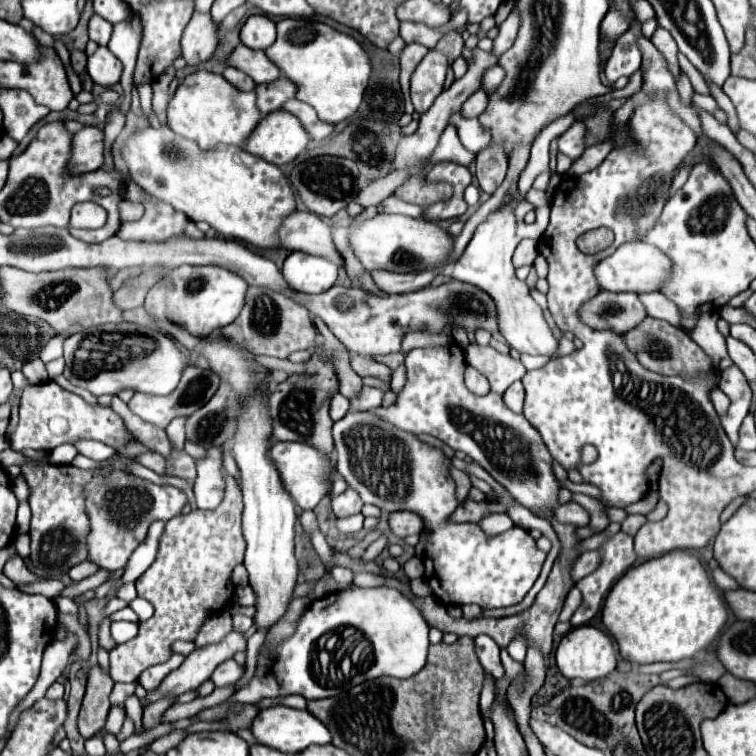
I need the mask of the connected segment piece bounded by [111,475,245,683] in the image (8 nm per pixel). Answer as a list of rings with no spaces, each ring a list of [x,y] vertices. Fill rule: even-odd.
[[[227,475],[227,493],[219,509],[191,511],[189,515],[177,515],[165,523],[157,557],[151,567],[137,579],[139,597],[147,599],[155,607],[155,613],[151,619],[139,625],[137,637],[117,645],[111,651],[113,681],[135,683],[141,671],[171,657],[173,641],[193,641],[199,627],[231,601],[231,571],[235,565],[243,563],[245,553],[241,513],[241,491],[235,479]]]

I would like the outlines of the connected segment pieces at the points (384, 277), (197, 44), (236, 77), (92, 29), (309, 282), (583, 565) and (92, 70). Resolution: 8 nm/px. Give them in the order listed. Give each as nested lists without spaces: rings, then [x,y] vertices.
[[[441,269],[433,271],[421,271],[421,273],[391,273],[391,271],[371,271],[371,277],[375,285],[387,293],[411,293],[419,291],[421,287],[427,287],[435,275],[439,275]]]
[[[195,11],[183,31],[183,41],[181,41],[187,65],[197,65],[201,61],[207,61],[213,55],[217,43],[219,43],[217,25],[213,23],[211,15]]]
[[[227,67],[227,69],[223,71],[223,77],[225,77],[233,87],[237,87],[239,91],[253,91],[253,89],[255,89],[255,81],[253,81],[249,75],[245,75],[243,71],[239,71],[239,69]]]
[[[93,15],[89,19],[89,39],[95,41],[97,45],[107,45],[109,43],[111,29],[113,29],[113,25],[99,15]]]
[[[293,251],[283,263],[283,277],[299,293],[323,293],[335,285],[337,267],[331,261]]]
[[[595,549],[595,551],[585,551],[577,561],[575,561],[575,567],[573,567],[573,579],[579,581],[583,579],[585,575],[593,573],[601,563],[601,551]]]
[[[99,47],[87,61],[87,73],[97,85],[103,87],[111,87],[119,83],[121,71],[123,71],[121,61],[107,47]]]

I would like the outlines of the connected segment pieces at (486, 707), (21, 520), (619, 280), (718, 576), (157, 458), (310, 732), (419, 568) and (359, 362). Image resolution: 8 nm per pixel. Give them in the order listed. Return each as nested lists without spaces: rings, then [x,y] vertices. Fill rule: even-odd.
[[[485,681],[485,687],[481,691],[481,713],[485,719],[491,719],[491,707],[493,707],[493,699],[495,699],[493,685],[495,685],[495,681],[491,681],[491,683]]]
[[[21,503],[19,511],[17,511],[17,533],[27,533],[29,531],[29,519],[31,519],[29,505]]]
[[[643,241],[625,243],[611,257],[603,259],[595,267],[595,275],[599,279],[601,289],[607,289],[607,291],[653,293],[653,291],[661,291],[663,283],[671,275],[671,259],[661,249],[657,249],[655,245],[649,245]]]
[[[713,569],[713,571],[711,571],[711,577],[713,577],[713,581],[715,581],[715,585],[717,585],[719,589],[723,589],[723,591],[727,591],[727,589],[735,589],[735,587],[739,587],[739,585],[735,583],[735,579],[733,579],[733,577],[729,577],[727,573],[723,573],[721,569]]]
[[[145,453],[145,455],[139,455],[139,463],[149,467],[151,471],[155,471],[157,475],[167,475],[167,469],[165,469],[165,459],[159,455],[159,453]]]
[[[277,705],[277,707],[269,707],[269,709],[259,711],[249,729],[251,729],[257,743],[267,745],[267,747],[277,749],[277,751],[287,753],[287,755],[295,755],[295,753],[307,749],[309,745],[331,743],[331,733],[327,733],[327,727],[315,715],[311,715],[309,711],[291,709],[285,705]]]
[[[413,557],[409,559],[405,565],[403,565],[403,571],[409,579],[415,579],[415,577],[423,577],[423,563],[419,557]]]
[[[351,357],[351,367],[361,377],[373,375],[373,377],[379,377],[383,381],[389,381],[391,379],[391,373],[387,371],[387,367],[383,367],[381,363],[373,361],[371,357]]]

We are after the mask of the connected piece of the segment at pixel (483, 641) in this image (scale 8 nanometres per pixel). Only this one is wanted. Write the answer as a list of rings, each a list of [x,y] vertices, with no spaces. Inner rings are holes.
[[[477,635],[475,645],[477,645],[477,657],[485,667],[485,671],[491,673],[495,679],[503,679],[505,669],[499,659],[499,645],[489,635]]]

